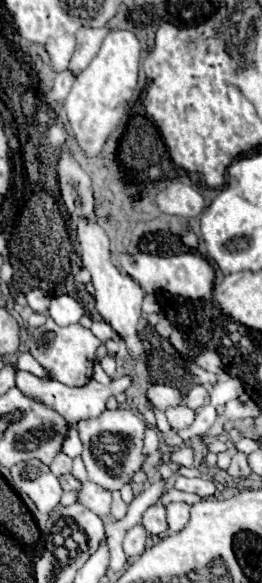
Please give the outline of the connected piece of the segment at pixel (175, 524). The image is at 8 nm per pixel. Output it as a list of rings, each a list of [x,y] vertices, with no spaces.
[[[172,502],[166,510],[170,532],[180,532],[180,528],[184,528],[184,524],[190,520],[190,506],[186,502]]]

